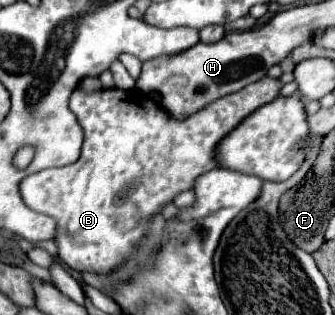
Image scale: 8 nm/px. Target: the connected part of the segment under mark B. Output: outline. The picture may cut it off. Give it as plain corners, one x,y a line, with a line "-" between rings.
264,76
262,80
248,84
240,92
224,96
222,100
212,102
208,108
202,108
194,116
186,120
176,120
168,112
162,110
150,96
142,94
140,90
100,90
100,92
84,92
76,88
70,96
70,110
76,114
78,124
84,130
84,146
82,156
78,162
62,166
62,168
48,168
36,172
22,180
20,192
24,202
46,216
56,220
56,236
54,242
58,246
60,260
72,270
90,270
90,272
110,272
120,262
124,262
138,246
146,224
150,222
152,214
156,214
166,202
172,202
176,194
190,190
194,180
210,170
216,168
214,148
226,132
238,126
250,112
256,108
272,102
282,88
280,80

